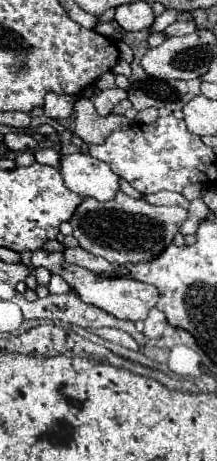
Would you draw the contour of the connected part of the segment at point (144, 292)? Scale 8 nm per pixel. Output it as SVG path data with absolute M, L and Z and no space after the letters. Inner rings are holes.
M34 250L32 252L32 266L38 268L48 268L52 274L58 274L62 276L68 286L78 294L78 298L82 298L82 302L88 302L88 304L94 304L98 308L102 308L104 312L112 314L114 318L120 318L120 320L146 320L146 314L150 312L150 308L156 306L158 302L158 288L152 286L152 284L144 284L140 280L132 280L132 278L122 278L122 276L104 276L104 274L98 274L98 272L92 272L92 270L86 270L82 266L76 266L76 264L68 264L64 260L64 252L48 252L48 250Z

